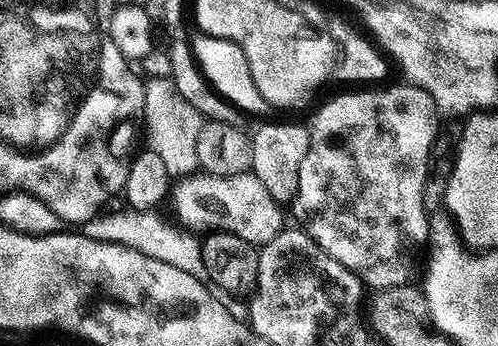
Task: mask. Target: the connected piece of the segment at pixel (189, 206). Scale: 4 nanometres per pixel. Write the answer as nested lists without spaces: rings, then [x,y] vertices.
[[[198,171],[190,176],[182,177],[172,186],[171,201],[173,213],[178,226],[189,231],[220,231],[234,233],[239,239],[247,239],[247,243],[255,246],[266,245],[283,228],[281,222],[282,206],[259,183],[259,179],[251,171],[231,175],[230,177],[212,177],[209,173]]]

